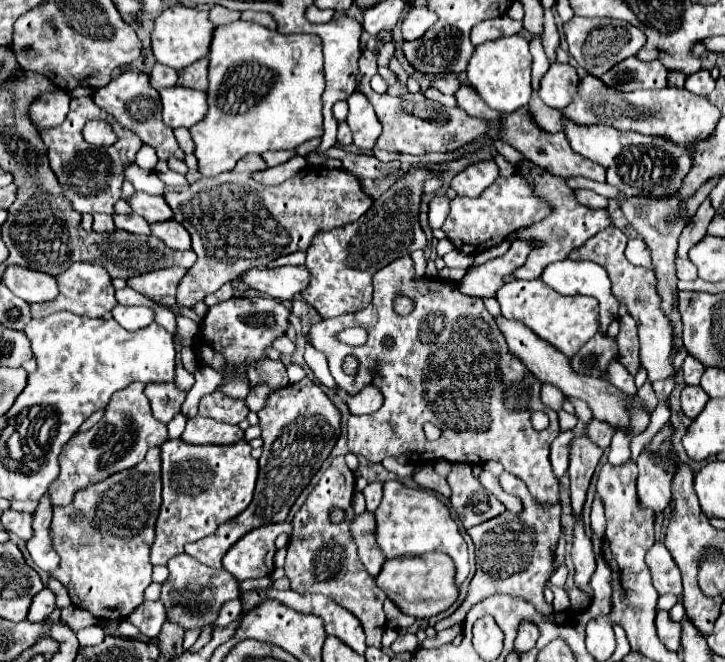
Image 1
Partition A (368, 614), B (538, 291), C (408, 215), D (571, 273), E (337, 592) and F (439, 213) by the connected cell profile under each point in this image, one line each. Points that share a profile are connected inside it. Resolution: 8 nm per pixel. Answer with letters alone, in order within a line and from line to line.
A E
B
C
D
F

